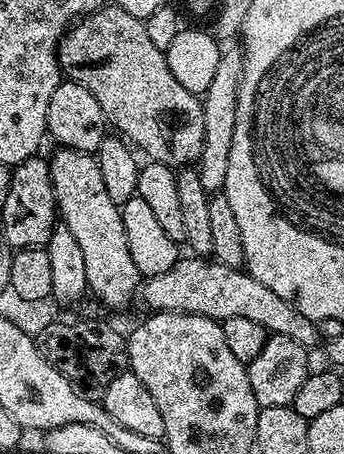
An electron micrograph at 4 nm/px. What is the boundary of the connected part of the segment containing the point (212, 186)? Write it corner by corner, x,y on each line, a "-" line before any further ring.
230,44
223,49
220,65
216,67
216,77
208,84
202,98
204,112
204,148
198,158
196,169
200,184
211,196
225,191
228,176
228,155
232,148
232,136
236,132
236,104
238,103
238,85
242,79
242,47

